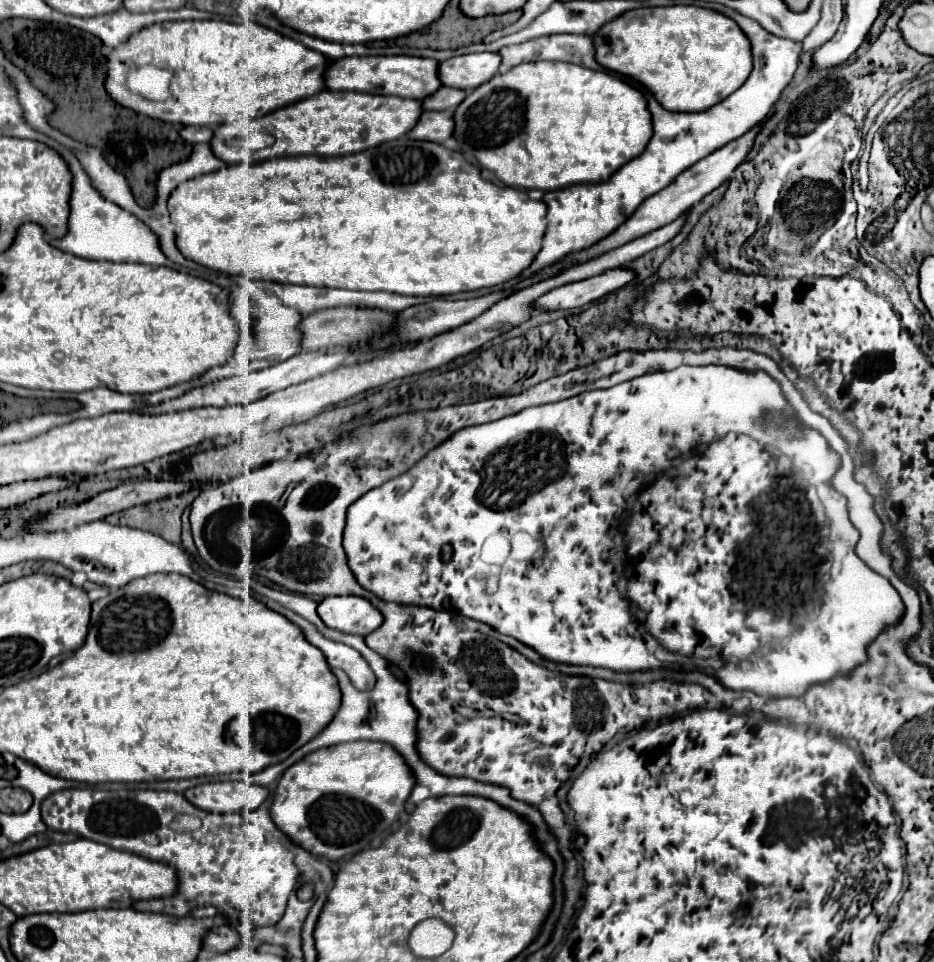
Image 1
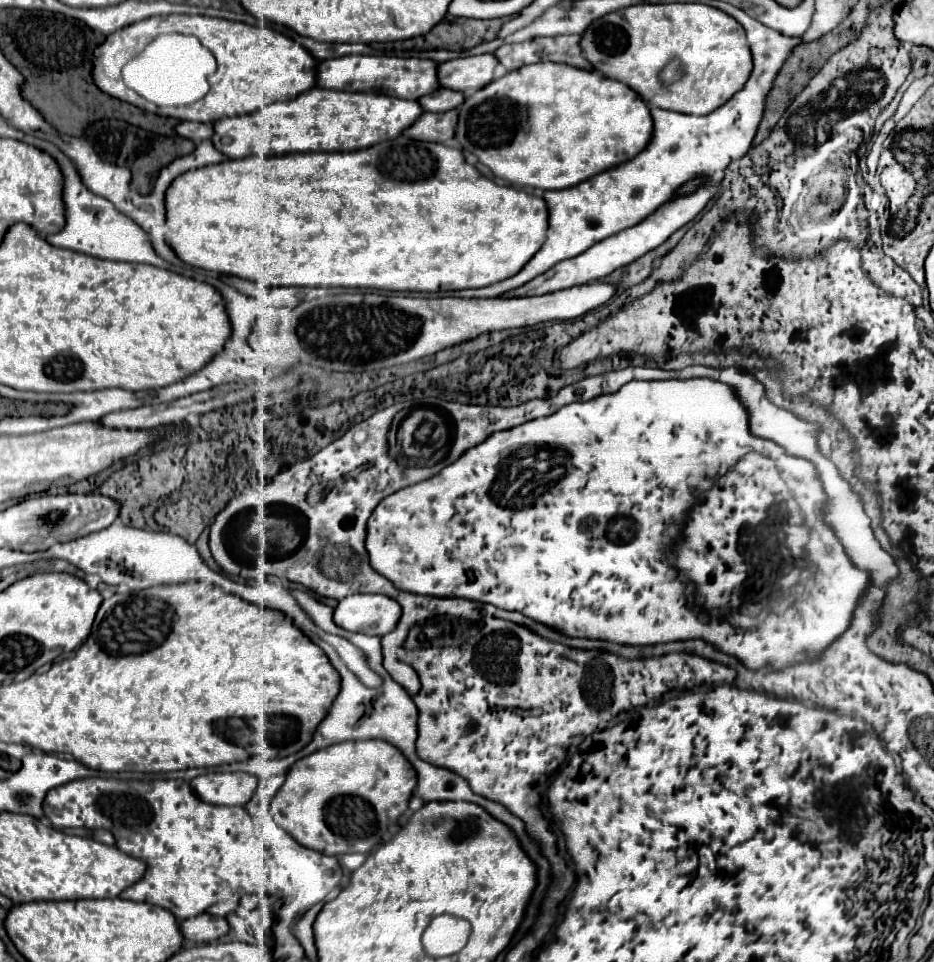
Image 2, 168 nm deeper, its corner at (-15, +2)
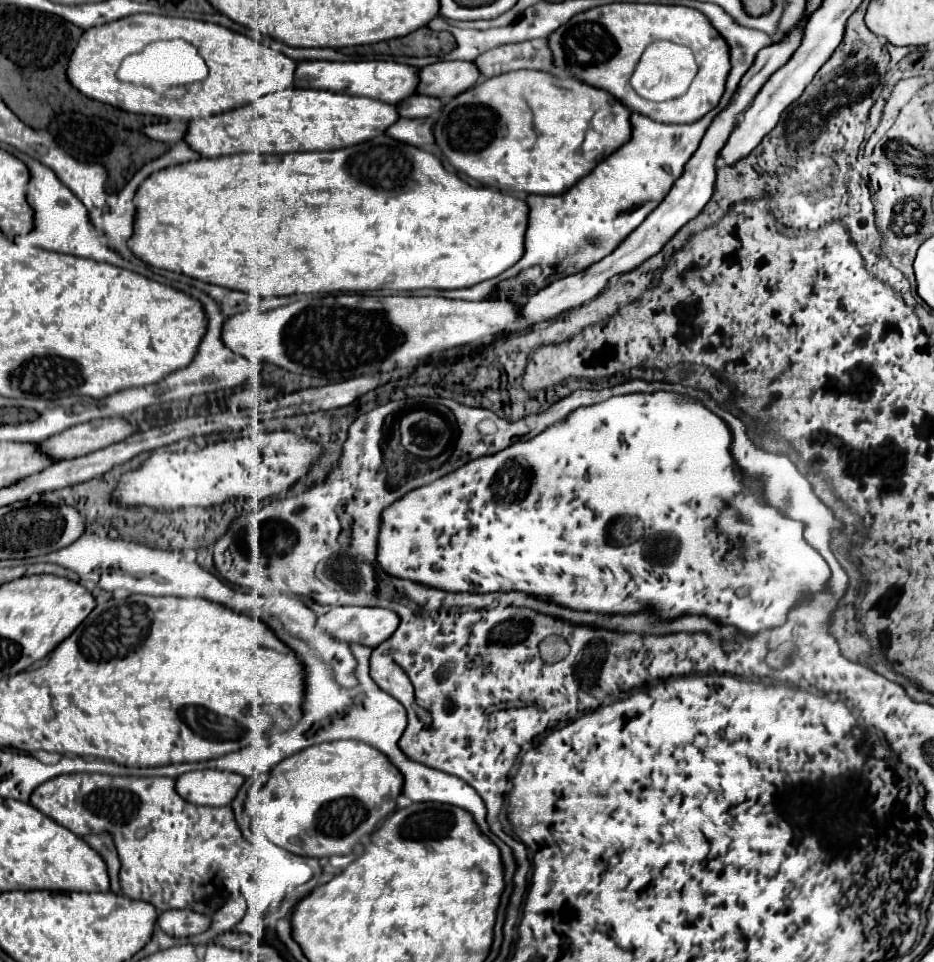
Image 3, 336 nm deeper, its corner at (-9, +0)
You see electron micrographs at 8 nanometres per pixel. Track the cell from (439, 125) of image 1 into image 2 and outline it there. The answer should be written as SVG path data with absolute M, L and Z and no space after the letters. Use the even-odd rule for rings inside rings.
M457 109L445 111L445 113L423 113L419 117L419 123L413 123L403 131L403 135L411 139L423 139L423 141L435 141L445 143L455 137L455 123L457 123Z

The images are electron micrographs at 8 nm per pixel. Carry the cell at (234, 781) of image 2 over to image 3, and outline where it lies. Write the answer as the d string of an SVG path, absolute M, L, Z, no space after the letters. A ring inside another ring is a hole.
M205 769L205 771L183 773L177 779L175 789L185 801L189 801L193 805L221 807L221 805L229 805L233 801L233 797L237 795L243 781L245 781L245 777L241 777L239 773Z

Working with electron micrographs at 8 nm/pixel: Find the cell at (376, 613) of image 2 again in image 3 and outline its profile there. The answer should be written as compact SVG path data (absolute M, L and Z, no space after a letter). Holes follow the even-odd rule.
M335 607L317 621L317 627L343 643L359 643L375 649L389 639L399 625L397 613L381 607Z

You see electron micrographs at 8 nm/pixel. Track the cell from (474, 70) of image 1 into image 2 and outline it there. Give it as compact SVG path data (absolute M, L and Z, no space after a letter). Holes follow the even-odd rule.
M491 53L451 59L439 63L439 83L441 87L449 87L455 91L465 91L465 89L477 91L493 81L497 65L499 61Z

